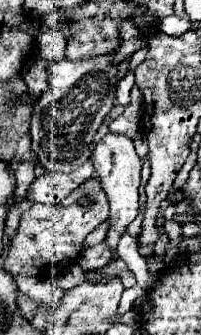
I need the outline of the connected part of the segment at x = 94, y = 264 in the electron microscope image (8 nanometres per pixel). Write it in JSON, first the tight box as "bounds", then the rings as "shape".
{"bounds":[77,242,113,270],"shape":[[[103,242],[103,244],[95,246],[95,248],[85,248],[77,264],[79,264],[83,270],[99,270],[99,268],[107,266],[111,258],[113,258],[113,252],[111,252],[111,248],[105,246],[105,242]]]}

